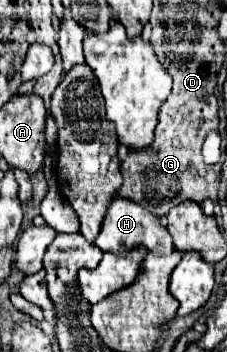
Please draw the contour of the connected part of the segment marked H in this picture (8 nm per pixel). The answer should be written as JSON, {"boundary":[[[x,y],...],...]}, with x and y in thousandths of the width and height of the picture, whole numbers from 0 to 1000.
{"boundary":[[[511,563],[476,585],[449,653],[441,653],[432,676],[414,682],[414,693],[449,716],[493,716],[493,722],[546,722],[599,699],[634,699],[652,716],[678,716],[678,722],[758,722],[775,710],[749,659],[705,636],[705,625],[661,597],[643,597],[617,580],[590,580],[581,568],[555,568],[555,563]]]}

